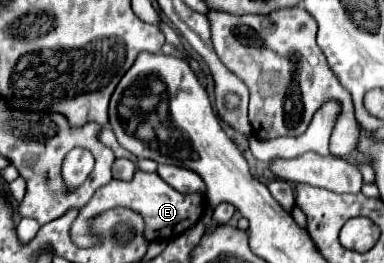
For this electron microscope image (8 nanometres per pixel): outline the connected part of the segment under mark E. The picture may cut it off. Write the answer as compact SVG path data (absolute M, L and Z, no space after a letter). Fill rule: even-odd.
M141 169L135 171L131 181L119 181L119 179L111 179L107 185L99 187L95 191L95 195L91 197L91 201L79 209L77 219L73 221L71 227L71 239L77 247L93 247L93 237L89 235L89 227L87 221L91 217L95 217L99 211L105 209L113 209L113 207L129 207L135 209L143 215L145 219L145 235L147 239L155 241L155 239L171 239L183 231L187 231L191 225L195 225L199 221L199 217L205 211L205 201L201 195L183 195L179 191L175 191L173 187L169 187L157 173L145 173Z

